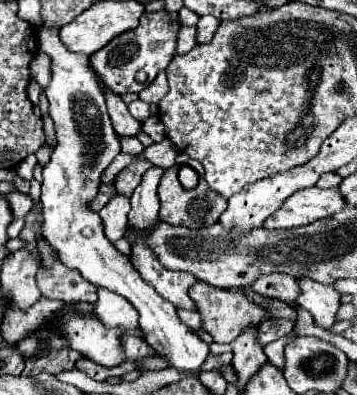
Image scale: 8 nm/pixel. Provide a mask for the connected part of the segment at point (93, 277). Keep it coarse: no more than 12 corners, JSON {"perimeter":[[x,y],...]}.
{"perimeter":[[40,30],[58,140],[42,236],[88,282],[130,300],[160,356],[210,352],[106,240],[88,206],[120,154],[88,56]]}

